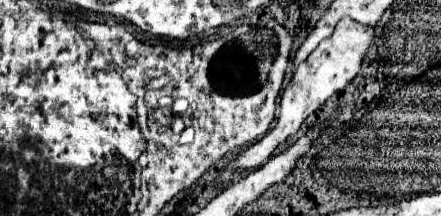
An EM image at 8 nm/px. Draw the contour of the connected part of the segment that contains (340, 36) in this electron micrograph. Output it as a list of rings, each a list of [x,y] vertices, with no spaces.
[[[343,17],[337,23],[333,35],[329,39],[321,41],[317,45],[317,49],[303,63],[299,63],[299,67],[295,69],[291,83],[287,85],[287,89],[281,95],[281,113],[279,113],[279,121],[277,121],[275,129],[269,131],[261,141],[253,143],[247,151],[241,151],[237,155],[237,159],[227,165],[227,169],[225,169],[225,173],[221,177],[225,181],[229,181],[235,175],[235,171],[239,171],[239,169],[261,167],[271,157],[271,153],[275,151],[275,147],[279,143],[283,143],[287,137],[291,137],[291,135],[295,135],[299,131],[301,123],[311,113],[321,109],[325,105],[325,101],[333,93],[345,89],[347,83],[351,83],[355,79],[355,75],[361,69],[363,59],[365,59],[365,55],[367,55],[373,41],[375,41],[375,27],[373,25],[363,25],[363,23],[353,21],[351,17]]]

